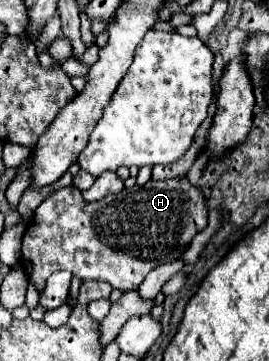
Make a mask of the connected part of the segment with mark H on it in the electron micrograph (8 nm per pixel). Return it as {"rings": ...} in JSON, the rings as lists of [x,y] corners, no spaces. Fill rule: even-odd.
{"rings":[[[185,176],[161,182],[149,180],[145,186],[139,186],[137,190],[121,190],[119,194],[109,194],[99,202],[85,202],[81,190],[69,186],[51,194],[37,208],[33,224],[29,222],[23,238],[19,264],[25,268],[27,278],[37,286],[39,292],[45,288],[45,280],[57,270],[67,270],[79,280],[93,280],[93,278],[105,280],[121,292],[137,290],[139,284],[145,280],[145,276],[151,272],[151,268],[179,260],[181,252],[185,252],[195,234],[201,232],[205,226],[207,226],[205,196]]]}

